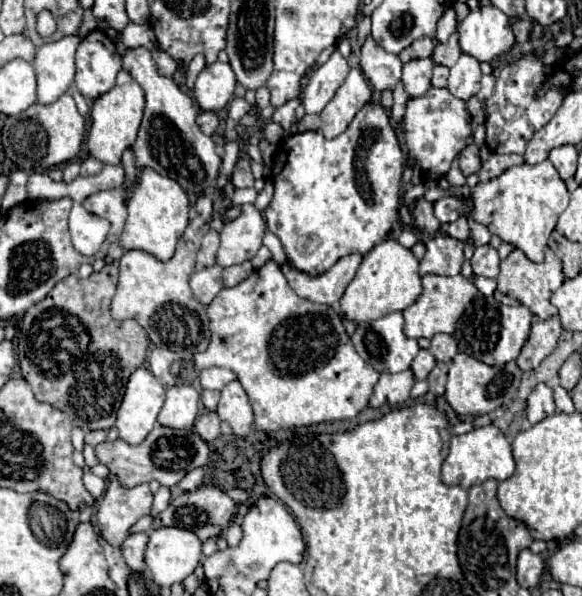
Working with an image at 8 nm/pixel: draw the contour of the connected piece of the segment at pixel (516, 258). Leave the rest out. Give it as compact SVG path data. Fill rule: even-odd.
M513 249L505 261L501 261L501 273L497 275L497 289L513 299L517 299L521 305L527 305L531 313L539 319L549 319L557 315L557 309L551 305L551 295L553 291L565 281L563 271L561 271L561 259L547 249L545 251L545 261L543 263L533 263L525 257L523 251Z

